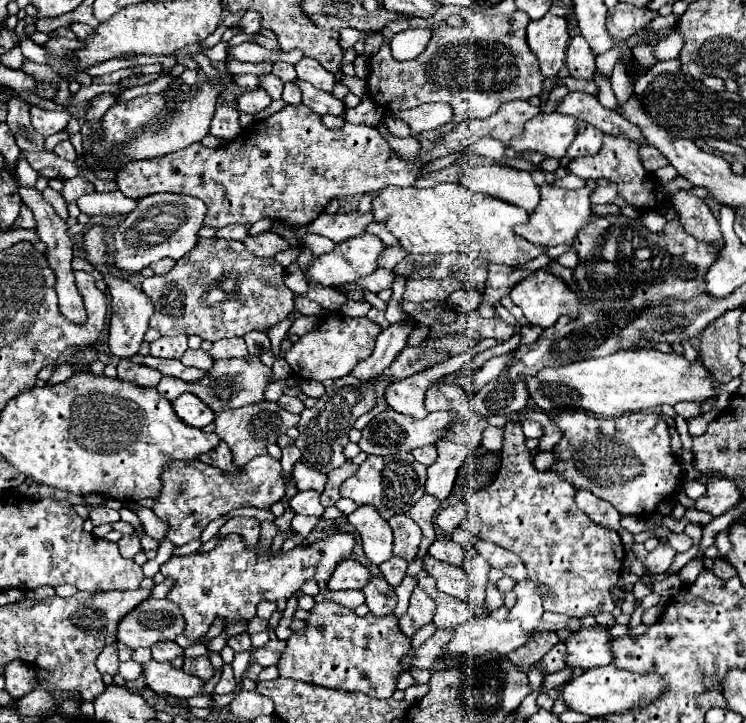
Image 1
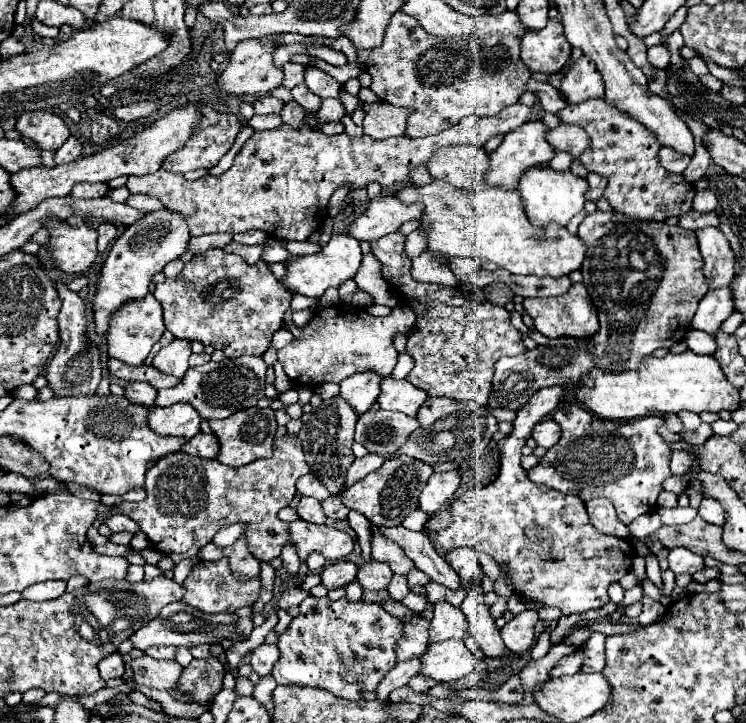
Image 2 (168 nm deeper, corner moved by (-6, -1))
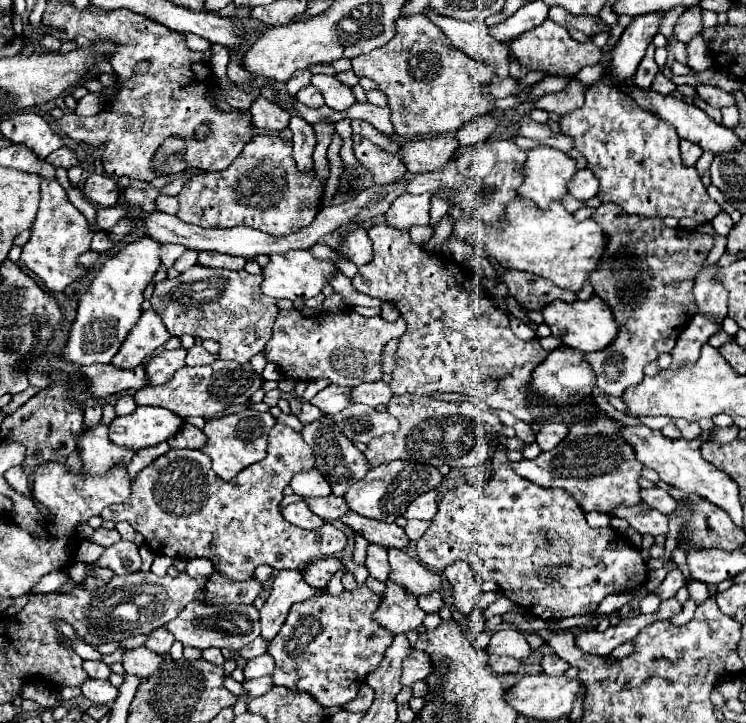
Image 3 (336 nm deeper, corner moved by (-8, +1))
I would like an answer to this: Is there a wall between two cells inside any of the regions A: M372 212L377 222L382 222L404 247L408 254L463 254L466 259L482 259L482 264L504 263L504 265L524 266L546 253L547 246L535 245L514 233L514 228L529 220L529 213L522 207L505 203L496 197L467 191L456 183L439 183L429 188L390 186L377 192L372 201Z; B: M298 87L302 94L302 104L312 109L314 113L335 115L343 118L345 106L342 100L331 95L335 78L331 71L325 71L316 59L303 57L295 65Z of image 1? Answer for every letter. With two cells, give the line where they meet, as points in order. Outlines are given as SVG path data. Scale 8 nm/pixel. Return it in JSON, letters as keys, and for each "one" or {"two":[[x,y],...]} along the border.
{"A":"one","B":{"two":[[297,79],[300,78],[309,82],[314,87],[330,94]]}}

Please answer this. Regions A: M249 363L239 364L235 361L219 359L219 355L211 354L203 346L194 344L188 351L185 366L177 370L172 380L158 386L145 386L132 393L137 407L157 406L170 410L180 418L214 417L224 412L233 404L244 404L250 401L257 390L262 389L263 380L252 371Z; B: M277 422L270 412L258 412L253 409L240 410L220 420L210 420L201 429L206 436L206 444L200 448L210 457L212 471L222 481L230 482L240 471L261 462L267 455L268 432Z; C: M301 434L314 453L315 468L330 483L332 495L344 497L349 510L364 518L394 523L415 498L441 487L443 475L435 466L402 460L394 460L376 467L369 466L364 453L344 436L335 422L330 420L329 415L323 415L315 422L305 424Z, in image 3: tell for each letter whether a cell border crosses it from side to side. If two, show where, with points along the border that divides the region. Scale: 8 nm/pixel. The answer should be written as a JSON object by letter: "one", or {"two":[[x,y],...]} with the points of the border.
{"A":{"two":[[218,359],[204,365],[185,366]]},"B":"one","C":{"two":[[371,467],[347,490],[344,496]]}}

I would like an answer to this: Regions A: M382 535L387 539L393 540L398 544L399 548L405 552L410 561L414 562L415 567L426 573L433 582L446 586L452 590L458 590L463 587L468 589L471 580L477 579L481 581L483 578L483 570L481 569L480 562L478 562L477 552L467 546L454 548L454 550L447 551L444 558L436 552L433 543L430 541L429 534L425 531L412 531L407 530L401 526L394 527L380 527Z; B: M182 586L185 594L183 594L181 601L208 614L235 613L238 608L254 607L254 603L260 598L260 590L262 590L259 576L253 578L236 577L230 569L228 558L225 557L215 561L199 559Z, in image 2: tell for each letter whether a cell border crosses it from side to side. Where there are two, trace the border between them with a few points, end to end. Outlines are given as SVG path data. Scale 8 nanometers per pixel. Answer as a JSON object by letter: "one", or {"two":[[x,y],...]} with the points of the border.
{"A":{"two":[[444,558],[457,574],[461,586]]},"B":"one"}

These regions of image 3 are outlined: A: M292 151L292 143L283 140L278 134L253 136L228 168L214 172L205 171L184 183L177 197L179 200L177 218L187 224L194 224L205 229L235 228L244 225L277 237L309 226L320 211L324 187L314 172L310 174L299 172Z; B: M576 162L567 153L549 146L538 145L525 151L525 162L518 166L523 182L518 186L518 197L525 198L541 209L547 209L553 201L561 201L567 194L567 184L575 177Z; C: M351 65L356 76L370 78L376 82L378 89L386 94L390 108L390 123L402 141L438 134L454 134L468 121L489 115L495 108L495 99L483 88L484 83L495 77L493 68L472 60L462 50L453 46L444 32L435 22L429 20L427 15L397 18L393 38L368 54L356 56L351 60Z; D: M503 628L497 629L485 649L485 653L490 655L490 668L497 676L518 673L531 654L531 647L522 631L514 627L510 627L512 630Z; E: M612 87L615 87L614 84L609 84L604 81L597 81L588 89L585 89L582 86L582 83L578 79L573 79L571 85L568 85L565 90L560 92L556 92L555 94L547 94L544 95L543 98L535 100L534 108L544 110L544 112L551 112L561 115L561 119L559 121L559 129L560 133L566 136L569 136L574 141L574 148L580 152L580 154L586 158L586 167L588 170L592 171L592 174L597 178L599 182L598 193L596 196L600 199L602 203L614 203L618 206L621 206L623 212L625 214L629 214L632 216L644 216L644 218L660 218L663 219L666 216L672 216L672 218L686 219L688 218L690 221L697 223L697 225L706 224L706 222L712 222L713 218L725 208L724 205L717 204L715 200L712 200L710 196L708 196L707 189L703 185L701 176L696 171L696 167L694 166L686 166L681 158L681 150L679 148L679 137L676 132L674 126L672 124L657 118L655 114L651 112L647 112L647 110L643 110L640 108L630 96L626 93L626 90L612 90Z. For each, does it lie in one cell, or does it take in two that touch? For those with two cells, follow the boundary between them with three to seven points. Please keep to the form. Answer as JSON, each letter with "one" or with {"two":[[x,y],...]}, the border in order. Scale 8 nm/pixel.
{"A":"one","B":"one","C":"one","D":{"two":[[490,655],[492,653],[505,655],[523,662]]},"E":{"two":[[586,89],[581,106],[561,116]]}}

